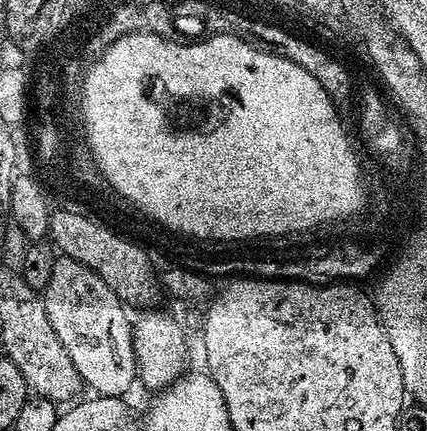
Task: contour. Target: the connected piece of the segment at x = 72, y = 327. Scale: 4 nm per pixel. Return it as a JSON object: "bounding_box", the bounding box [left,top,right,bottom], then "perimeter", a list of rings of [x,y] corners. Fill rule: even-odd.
{"bounding_box":[42,257,137,398],"perimeter":[[[56,257],[53,264],[53,276],[49,276],[49,284],[42,291],[45,312],[48,313],[49,321],[57,339],[61,340],[69,359],[79,373],[82,385],[88,391],[104,398],[117,398],[126,395],[126,390],[131,385],[136,385],[137,371],[135,369],[135,349],[133,348],[133,336],[131,335],[132,319],[127,318],[128,307],[119,301],[119,297],[97,276],[94,270],[85,268],[72,258]]]}

